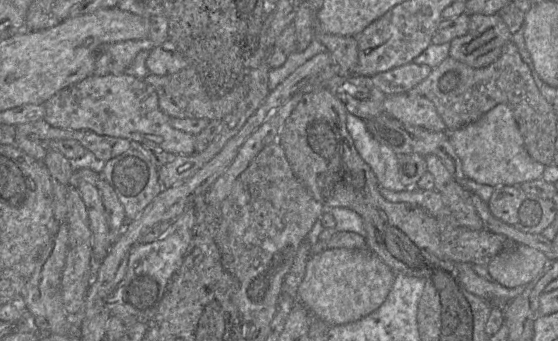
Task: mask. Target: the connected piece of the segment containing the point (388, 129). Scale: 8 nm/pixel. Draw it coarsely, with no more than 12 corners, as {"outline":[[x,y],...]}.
{"outline":[[383,112],[367,130],[397,155],[436,155],[464,187],[449,134],[405,124]]}

